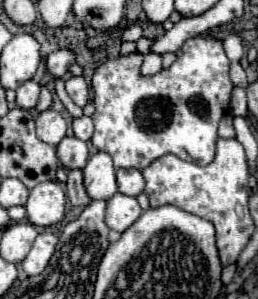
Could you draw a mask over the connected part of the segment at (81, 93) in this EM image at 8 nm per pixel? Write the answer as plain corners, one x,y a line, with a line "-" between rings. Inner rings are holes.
70,76
66,80
66,92
74,100
74,104
78,104
80,108
86,106
86,102
88,102
88,84
86,84
84,76

